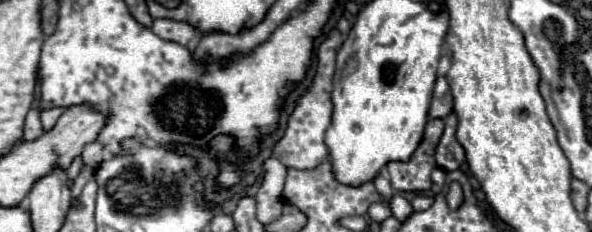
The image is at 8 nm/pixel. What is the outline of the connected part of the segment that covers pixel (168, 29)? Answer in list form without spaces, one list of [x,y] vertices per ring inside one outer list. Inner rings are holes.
[[[160,18],[160,20],[154,20],[152,28],[150,28],[156,36],[160,36],[162,40],[170,40],[170,42],[176,42],[176,44],[182,44],[182,46],[188,46],[188,42],[196,36],[200,36],[200,32],[190,26],[188,22],[178,22],[178,20],[166,20],[166,18]]]

